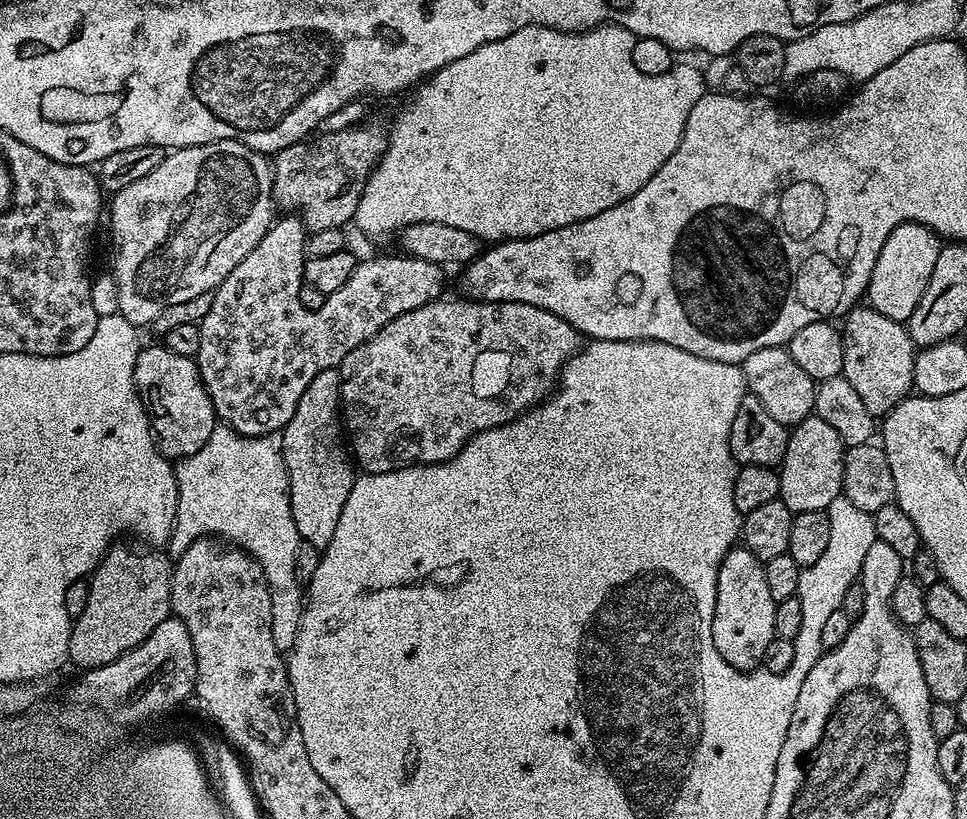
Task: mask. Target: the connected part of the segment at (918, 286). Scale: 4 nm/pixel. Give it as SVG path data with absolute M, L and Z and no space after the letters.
M903 224L895 228L890 238L882 242L882 250L878 250L878 262L874 262L872 267L866 293L866 300L871 308L878 310L878 314L886 314L886 318L891 320L907 322L910 314L918 310L918 302L922 302L926 286L930 286L941 247L941 237L926 226Z

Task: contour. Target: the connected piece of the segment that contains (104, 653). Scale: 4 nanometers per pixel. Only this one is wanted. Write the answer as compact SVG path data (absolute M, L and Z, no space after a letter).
M125 542L113 543L100 559L100 565L88 580L88 597L86 606L80 616L75 617L70 646L68 647L69 661L77 664L80 670L97 668L106 662L114 662L124 652L136 648L163 620L169 619L172 611L172 565L163 551L152 546L131 548Z

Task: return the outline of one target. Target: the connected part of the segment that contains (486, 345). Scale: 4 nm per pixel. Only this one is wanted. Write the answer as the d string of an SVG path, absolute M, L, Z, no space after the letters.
M441 298L394 318L388 325L382 326L372 338L342 358L338 371L340 374L340 411L343 419L343 431L346 444L355 463L364 472L389 472L399 468L409 468L411 464L445 464L450 458L460 455L464 443L479 432L488 428L501 428L511 420L518 419L537 402L543 401L557 387L560 371L570 357L582 348L580 333L570 326L558 314L542 310L538 306L526 306L522 302L486 302L485 300L448 300Z

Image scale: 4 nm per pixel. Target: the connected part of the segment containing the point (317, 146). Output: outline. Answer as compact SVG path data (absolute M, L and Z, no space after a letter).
M361 122L337 132L321 131L275 153L272 166L272 198L303 220L309 233L344 228L353 223L358 202L372 169L388 148L388 132L380 124Z

